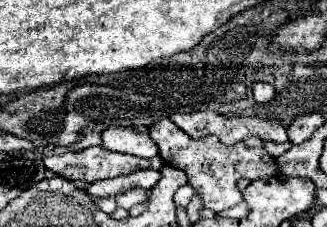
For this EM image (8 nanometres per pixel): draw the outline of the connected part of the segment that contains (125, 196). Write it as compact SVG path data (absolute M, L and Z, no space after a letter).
M139 186L129 188L127 192L123 192L123 194L115 196L117 206L121 206L121 208L125 208L125 210L129 210L129 208L131 208L131 206L135 206L135 204L141 204L143 200L147 200L147 192L145 192L143 188L139 188Z

